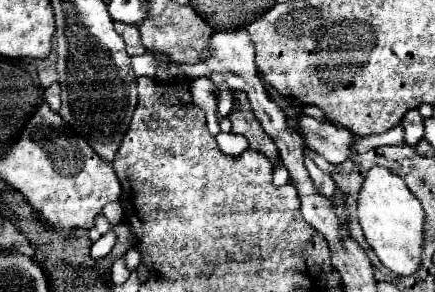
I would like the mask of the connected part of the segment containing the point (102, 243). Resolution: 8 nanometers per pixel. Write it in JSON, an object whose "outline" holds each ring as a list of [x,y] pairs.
{"outline":[[[109,230],[109,232],[103,234],[97,242],[93,242],[93,246],[91,246],[91,256],[93,256],[93,258],[103,258],[103,256],[107,256],[107,254],[111,252],[111,248],[115,246],[115,242],[117,242],[117,236],[115,236],[113,230]]]}

